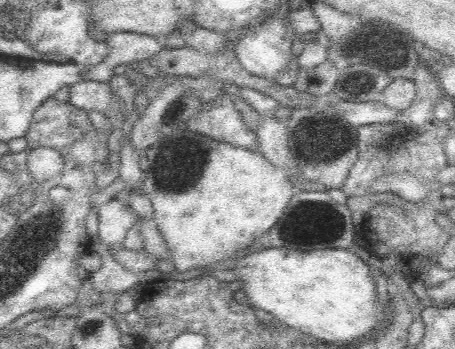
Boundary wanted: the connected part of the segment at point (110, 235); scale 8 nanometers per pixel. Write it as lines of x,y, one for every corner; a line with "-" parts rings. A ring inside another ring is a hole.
114,198
108,204
104,204
102,208
98,208
100,244
106,246
108,250
120,250
124,246
126,234
136,224
136,218
138,218
138,214
132,208
124,206
118,198

